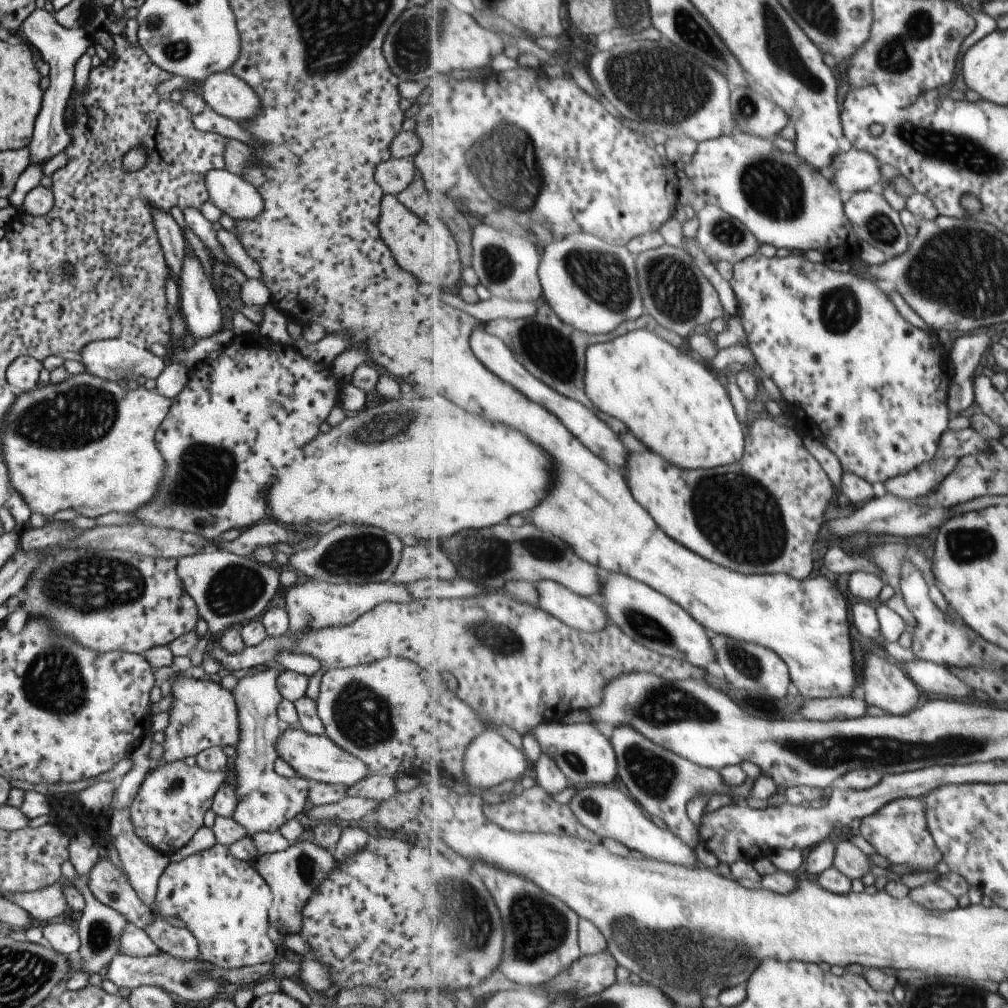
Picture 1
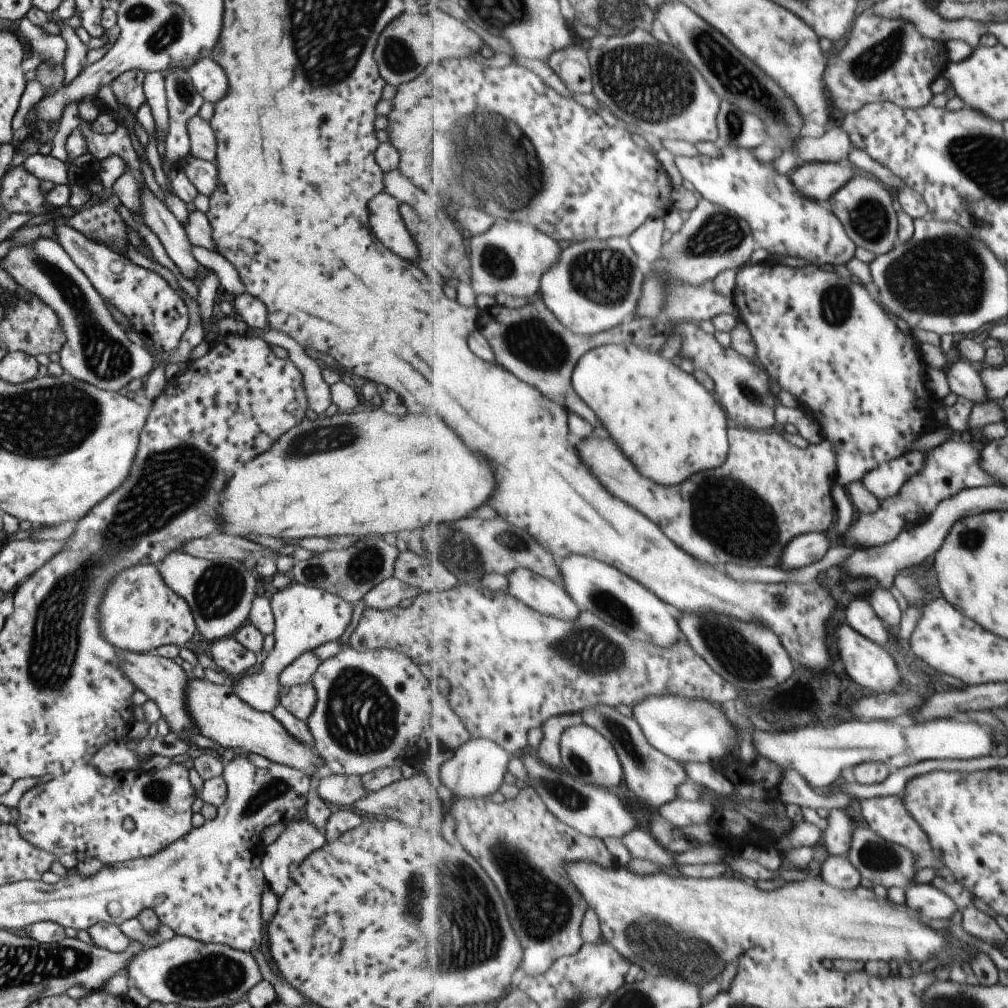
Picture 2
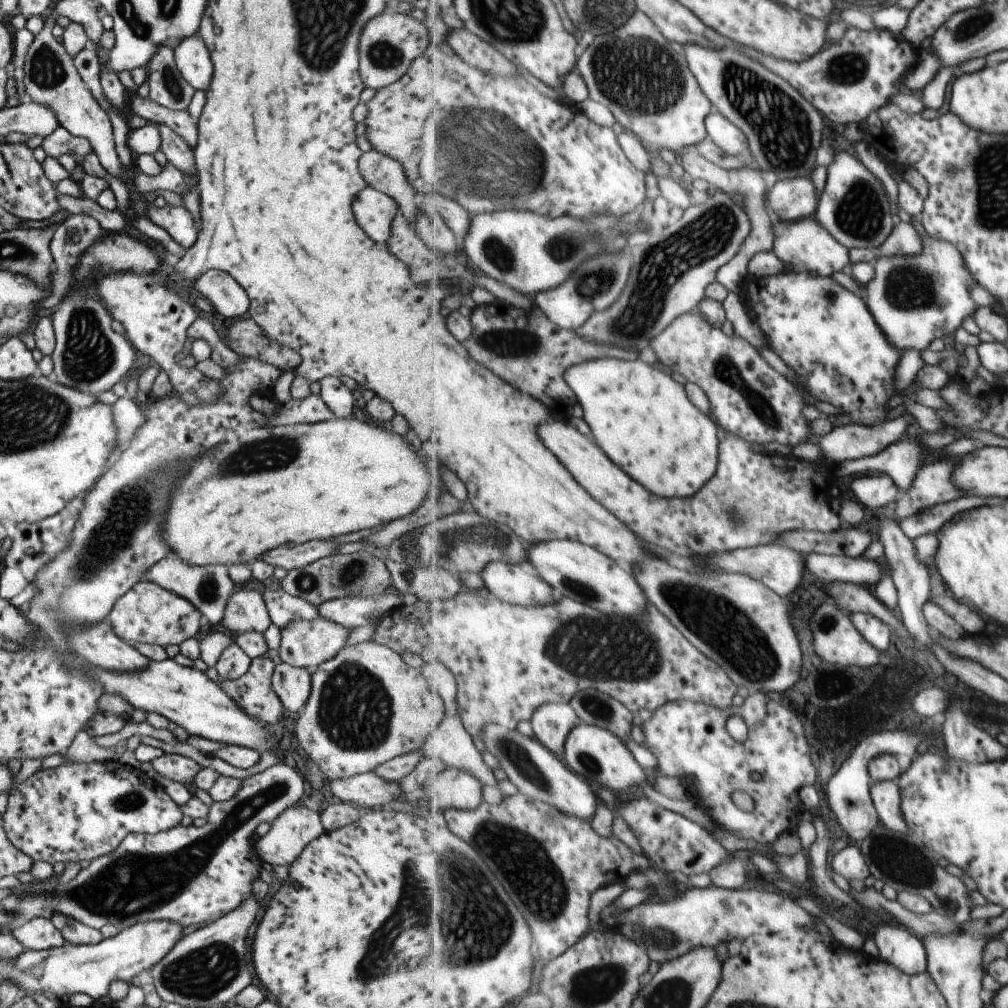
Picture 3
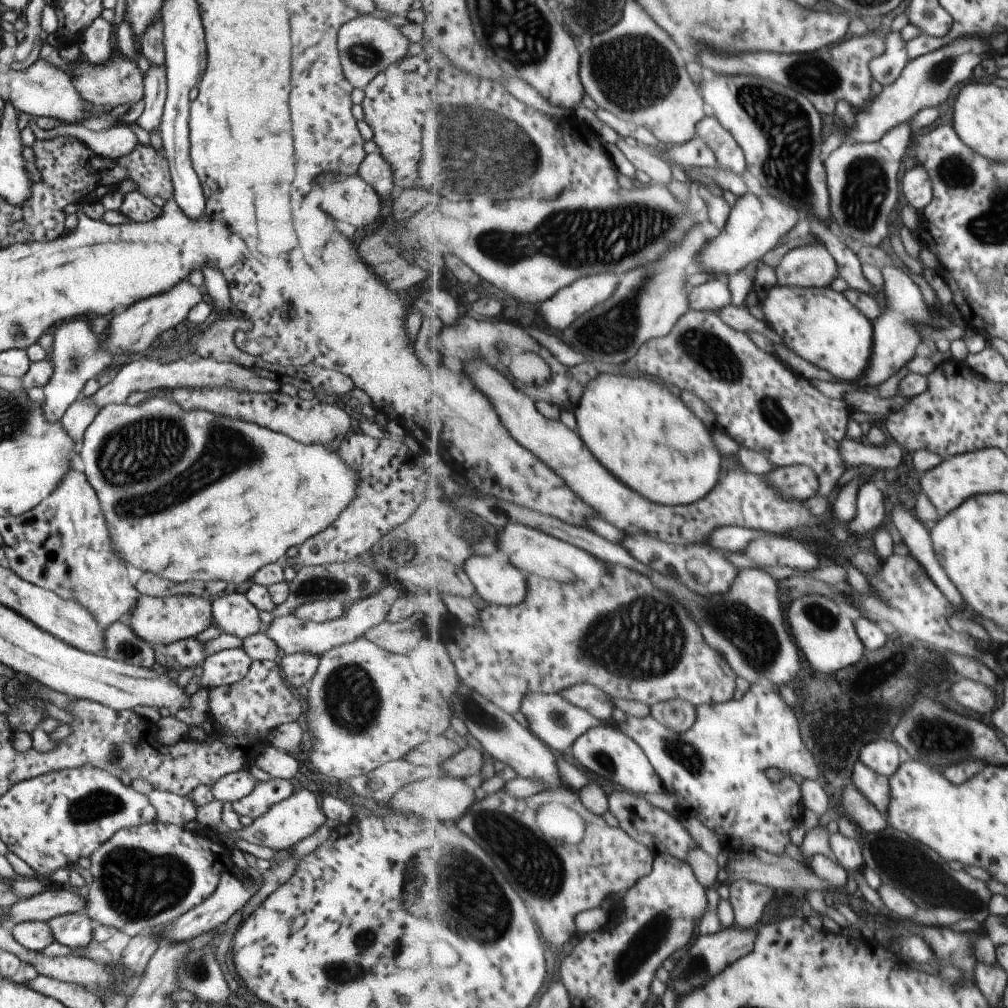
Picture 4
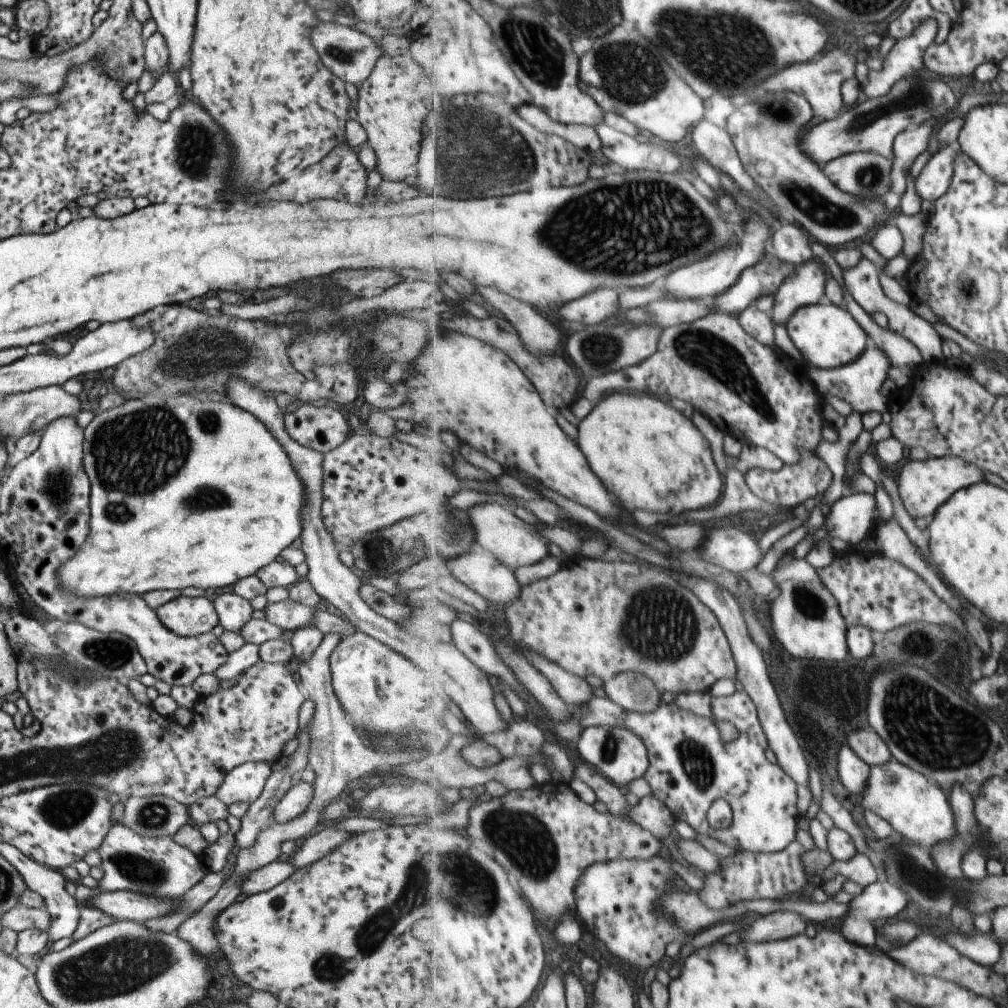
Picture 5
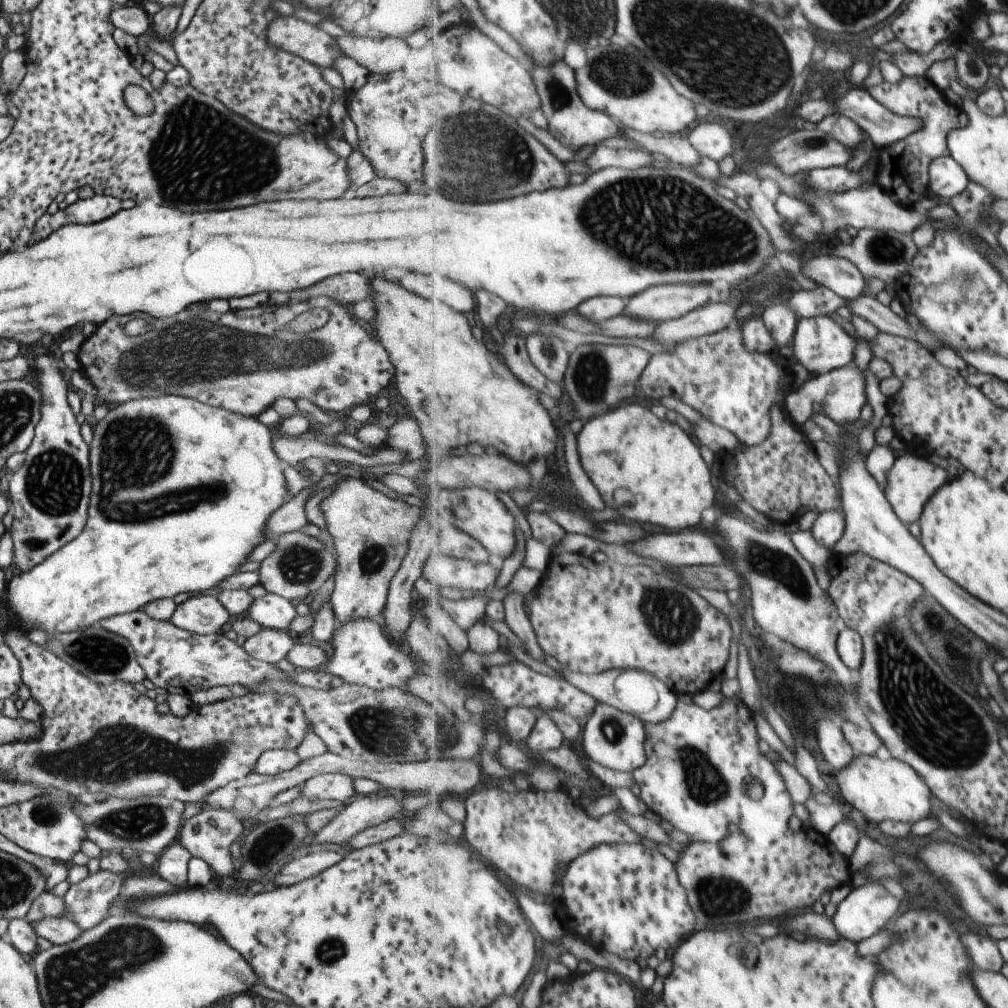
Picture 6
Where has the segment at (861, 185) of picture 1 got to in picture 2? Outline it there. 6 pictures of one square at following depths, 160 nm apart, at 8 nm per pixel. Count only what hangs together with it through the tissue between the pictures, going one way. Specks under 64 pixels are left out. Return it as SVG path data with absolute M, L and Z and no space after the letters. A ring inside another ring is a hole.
M805 163L795 170L790 178L798 191L808 199L814 201L829 201L830 198L842 187L846 182L852 181L853 167L851 164L841 166L841 163Z

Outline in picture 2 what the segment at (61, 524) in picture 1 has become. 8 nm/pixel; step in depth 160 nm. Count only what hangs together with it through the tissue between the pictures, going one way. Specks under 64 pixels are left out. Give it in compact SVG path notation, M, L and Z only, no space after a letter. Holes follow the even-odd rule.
M155 565L129 567L110 580L98 606L98 623L102 637L113 648L132 653L146 653L161 645L183 647L196 630L187 603L165 586Z

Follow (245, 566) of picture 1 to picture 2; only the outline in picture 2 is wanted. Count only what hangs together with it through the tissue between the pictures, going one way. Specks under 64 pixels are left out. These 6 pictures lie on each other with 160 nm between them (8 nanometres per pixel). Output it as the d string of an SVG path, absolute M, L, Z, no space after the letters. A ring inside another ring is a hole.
M171 551L157 564L161 580L190 608L199 634L214 642L232 636L243 624L255 587L260 580L253 571L247 571L241 562L233 559L202 559L183 551Z

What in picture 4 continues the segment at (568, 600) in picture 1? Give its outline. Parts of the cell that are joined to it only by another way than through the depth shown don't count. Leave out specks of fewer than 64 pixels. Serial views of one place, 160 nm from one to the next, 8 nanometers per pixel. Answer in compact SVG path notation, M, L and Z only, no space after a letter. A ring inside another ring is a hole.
M503 552L474 554L463 568L481 599L489 605L518 606L528 597L528 575Z

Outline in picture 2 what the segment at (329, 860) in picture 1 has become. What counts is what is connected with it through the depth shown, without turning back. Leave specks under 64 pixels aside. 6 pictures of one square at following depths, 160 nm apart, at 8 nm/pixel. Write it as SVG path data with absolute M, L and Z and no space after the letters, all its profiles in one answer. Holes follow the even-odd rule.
M292 820L286 823L285 829L274 842L265 846L263 855L260 858L260 867L266 880L267 887L277 896L284 891L289 879L297 870L297 865L314 850L324 845L326 838L322 832L311 822L305 820Z

